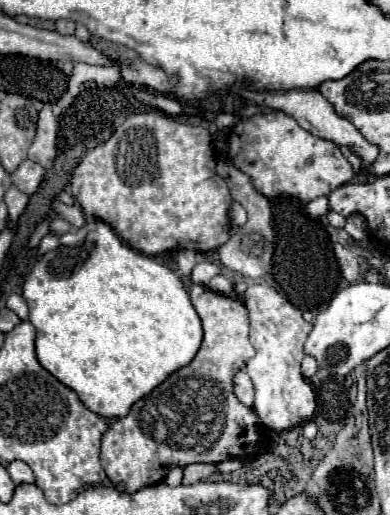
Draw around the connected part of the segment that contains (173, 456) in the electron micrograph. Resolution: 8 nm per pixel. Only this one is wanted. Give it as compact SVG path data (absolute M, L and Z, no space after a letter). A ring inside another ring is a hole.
M191 285L189 295L205 331L199 353L187 367L179 369L157 389L139 399L125 417L113 421L101 441L101 465L109 481L123 483L127 493L157 485L159 471L167 473L173 467L187 467L191 463L221 463L237 457L245 459L255 457L259 451L259 425L255 421L255 413L251 407L241 405L233 395L235 373L255 355L255 349L249 341L247 307L239 299L213 293L203 285Z

